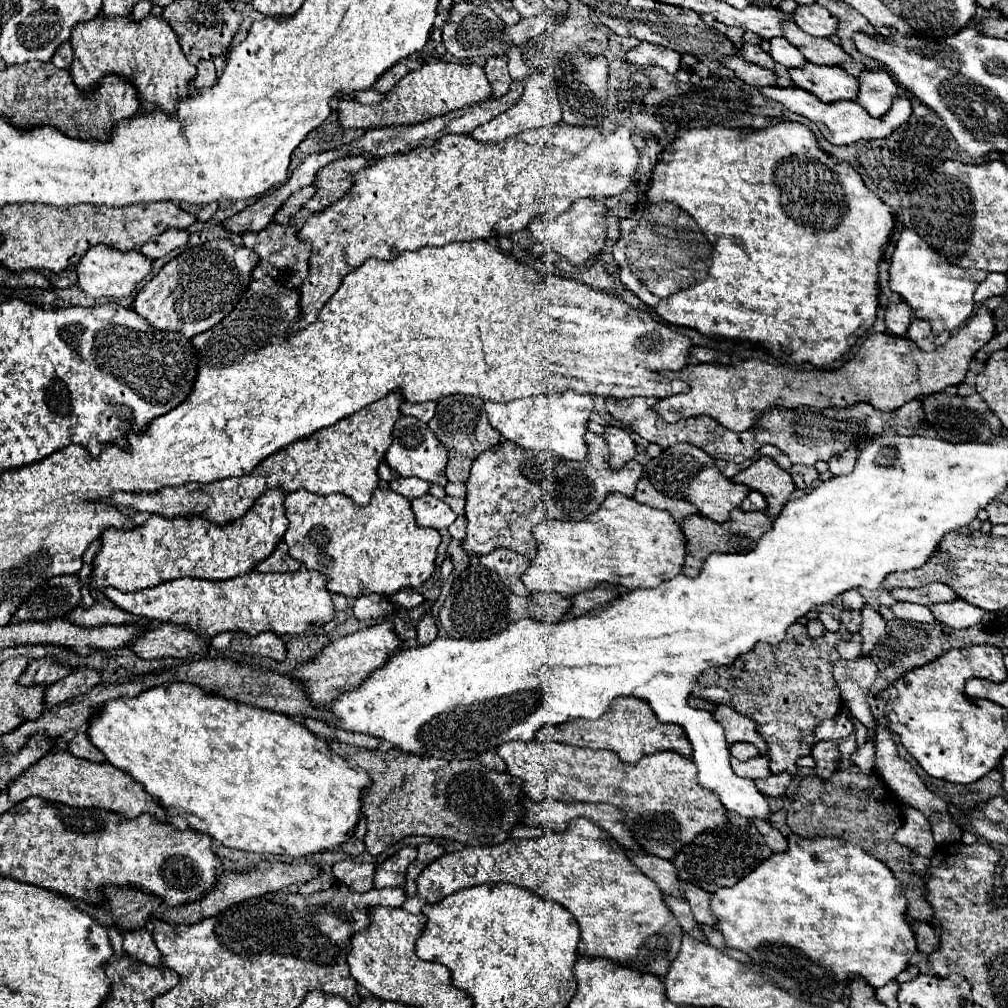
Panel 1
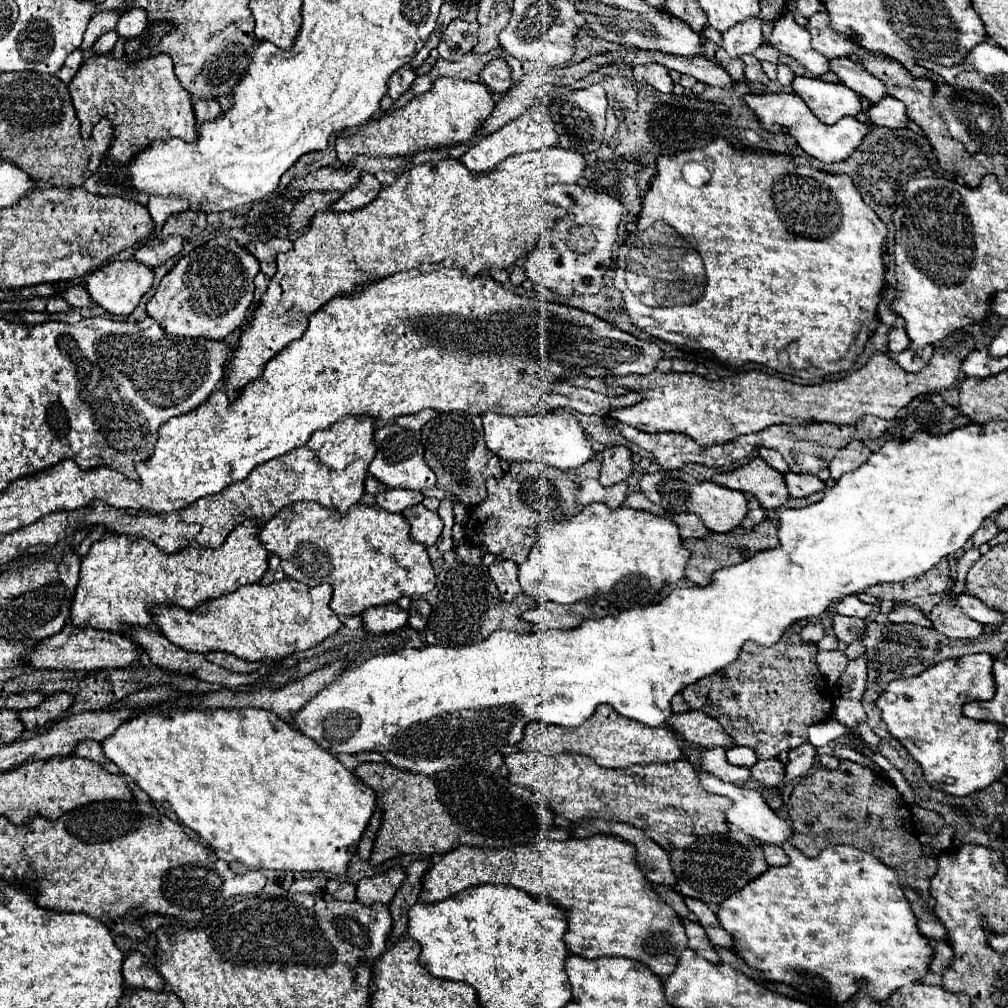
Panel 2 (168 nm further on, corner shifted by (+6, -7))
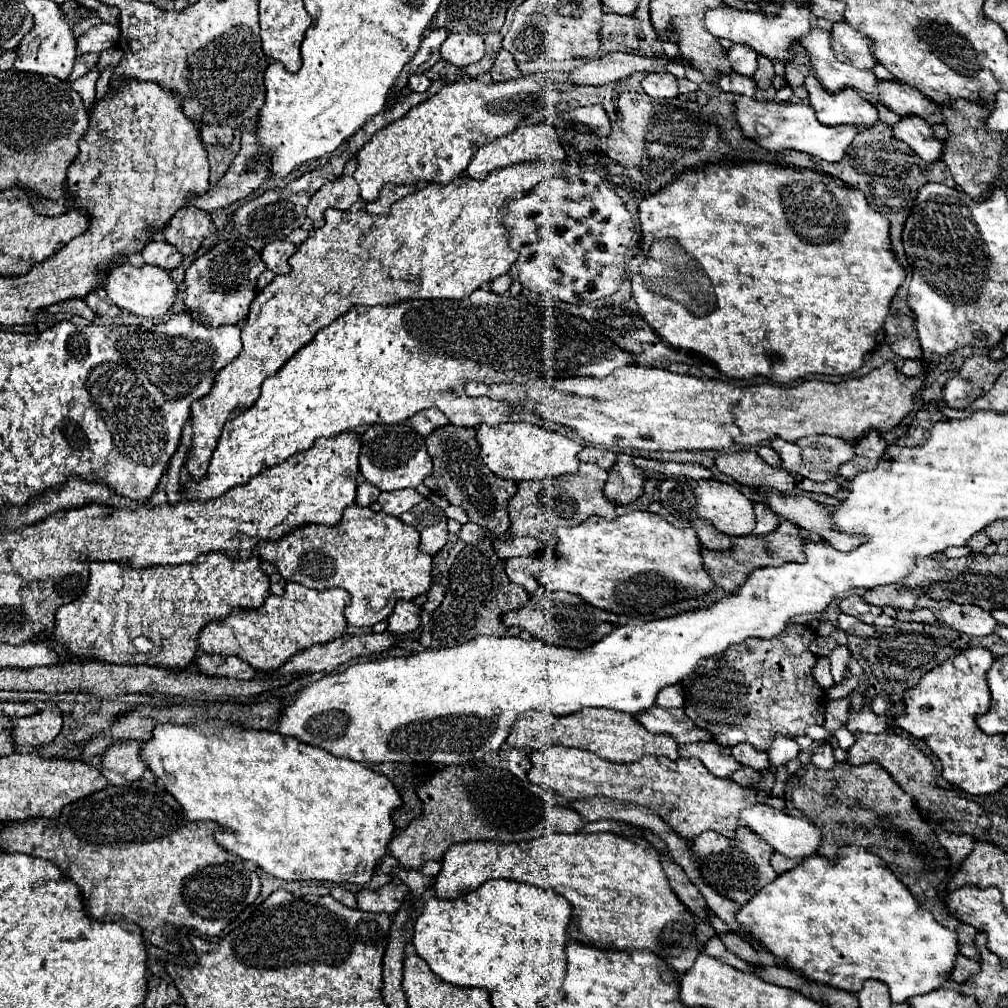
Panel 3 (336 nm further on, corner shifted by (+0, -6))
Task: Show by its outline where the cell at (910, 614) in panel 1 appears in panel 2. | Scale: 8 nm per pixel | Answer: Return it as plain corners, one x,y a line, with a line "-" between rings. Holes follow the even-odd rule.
896,604
892,608
892,612
888,614
890,622
898,624
898,622
914,622
914,624
920,624
920,626
932,626
932,622
928,620
928,616
922,612
920,606
916,604

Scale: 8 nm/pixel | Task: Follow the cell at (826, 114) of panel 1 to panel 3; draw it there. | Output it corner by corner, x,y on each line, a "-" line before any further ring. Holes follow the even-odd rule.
744,95
736,97
736,119
746,137
754,139
758,145
762,145
770,151
796,149
796,151
804,151
812,157
832,161
832,163
836,163
844,157
844,151
850,147
852,139
858,133
856,127
824,127
816,119
810,105
758,101
754,97
744,97

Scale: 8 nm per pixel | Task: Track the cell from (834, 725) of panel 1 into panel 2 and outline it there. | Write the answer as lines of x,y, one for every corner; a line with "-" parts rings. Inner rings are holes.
810,742
802,744
802,746
794,748
794,750
790,750
790,758
788,758
788,764
786,764
786,768
784,768
784,780
782,780
782,784
780,784
778,788
784,788
784,786
788,786
794,778
804,776
804,774
812,768
814,756
816,756
816,748
814,748

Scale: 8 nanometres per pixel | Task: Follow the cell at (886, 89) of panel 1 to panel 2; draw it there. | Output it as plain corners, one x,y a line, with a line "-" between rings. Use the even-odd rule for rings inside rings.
882,100
882,104
874,104
868,108
868,120
874,126
886,126
886,128
908,128
910,120
906,116
906,106
896,100

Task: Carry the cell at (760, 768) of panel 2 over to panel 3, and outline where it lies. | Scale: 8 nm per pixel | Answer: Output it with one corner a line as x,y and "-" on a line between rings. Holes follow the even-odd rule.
778,735
768,751
768,757
770,757
770,769
774,771
776,767
788,763
790,759
796,759
798,757
798,745
794,739
790,737
782,737

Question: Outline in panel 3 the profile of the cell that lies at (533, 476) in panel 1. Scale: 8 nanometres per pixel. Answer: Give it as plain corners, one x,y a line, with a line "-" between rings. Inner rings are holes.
580,463
578,471
572,475
548,477
548,479
532,479
516,483
516,493
508,499
508,517
510,527
506,531
508,537
532,537
540,543
554,547
556,545
556,527
574,527
588,519
590,515
600,515
606,519
616,517
616,503
608,503
604,499
604,483
608,473
594,463

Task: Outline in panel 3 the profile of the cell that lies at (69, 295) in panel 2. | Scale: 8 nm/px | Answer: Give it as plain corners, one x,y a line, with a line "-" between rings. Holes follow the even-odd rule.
98,287
98,293
94,293
92,297
84,297
84,301
88,303
88,307
102,317
116,317
120,313
120,309
110,301
110,297
106,295
106,291
102,287

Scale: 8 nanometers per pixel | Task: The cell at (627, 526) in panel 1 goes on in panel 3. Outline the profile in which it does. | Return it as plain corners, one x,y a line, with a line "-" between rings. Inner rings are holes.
630,511
612,521
594,515
576,527
558,527
558,543
552,558
536,573
536,581
548,591
566,591
582,597
586,603
608,609
616,615
646,617
648,613
678,599
710,593
716,585
702,567
700,541
692,529
672,527
662,515
650,511

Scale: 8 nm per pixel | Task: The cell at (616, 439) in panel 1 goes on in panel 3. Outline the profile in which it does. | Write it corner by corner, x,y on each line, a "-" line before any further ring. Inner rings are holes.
618,453
616,467
608,471
608,481
604,487
604,495
616,503
630,503
644,493
644,475
640,475
640,467
632,467
632,455

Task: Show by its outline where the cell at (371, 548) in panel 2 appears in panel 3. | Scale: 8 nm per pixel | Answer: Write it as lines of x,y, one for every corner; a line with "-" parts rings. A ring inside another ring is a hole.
350,505
344,511
344,517
338,525
304,525
296,527
296,531
290,531
278,541
260,541
256,545
256,553
278,567
280,575
286,581
302,583
310,589
330,589
330,587
342,587
350,593
350,605
344,609
346,621
356,627
370,627
378,621
388,619
388,615
394,611
394,603
398,599
414,599
422,593
428,593
432,587
432,557
424,555
418,549
420,535
410,525
404,525
402,519
396,519
394,515
386,515
384,511
372,511
370,507

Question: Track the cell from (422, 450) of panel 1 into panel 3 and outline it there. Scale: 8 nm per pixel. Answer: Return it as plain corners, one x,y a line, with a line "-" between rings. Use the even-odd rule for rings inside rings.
406,421
396,425
372,425
362,435
360,473
380,491
418,487
432,473
432,461
424,445
424,437

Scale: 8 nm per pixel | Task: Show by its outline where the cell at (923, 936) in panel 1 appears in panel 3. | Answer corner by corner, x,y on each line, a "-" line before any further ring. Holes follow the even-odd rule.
956,955
956,963
954,963
954,971
952,971
952,981
956,983
964,983
964,979
968,979
970,975
974,975
976,971
980,971
978,961
972,961
964,955

